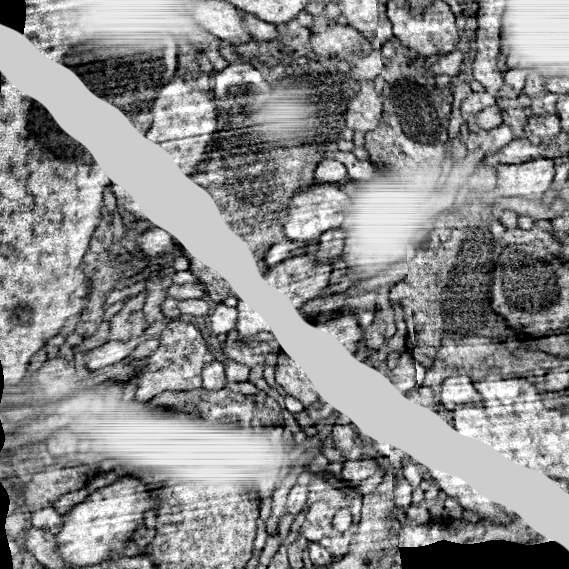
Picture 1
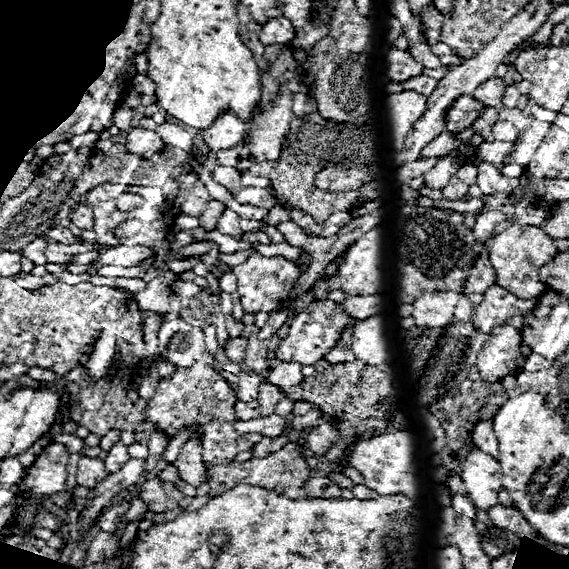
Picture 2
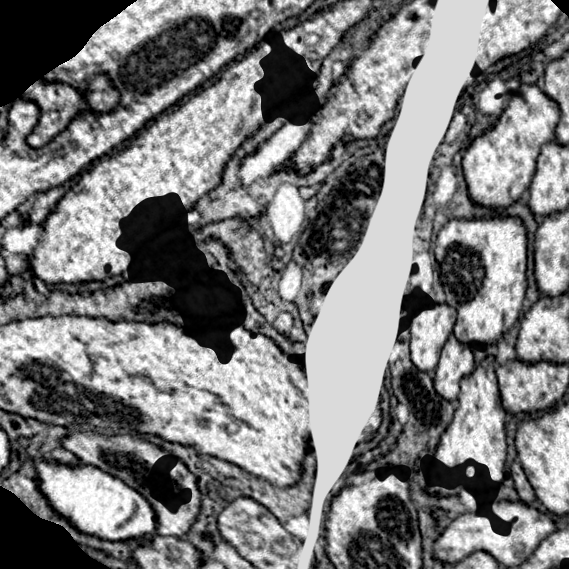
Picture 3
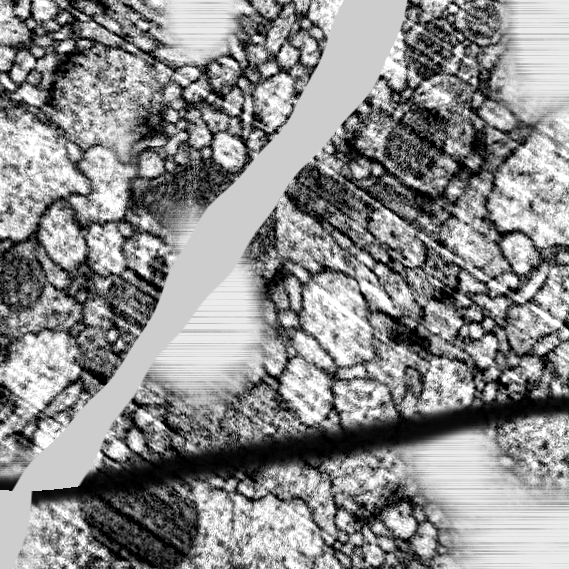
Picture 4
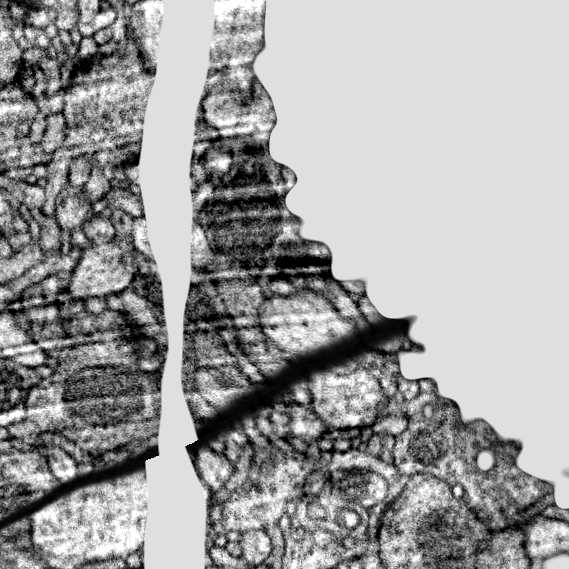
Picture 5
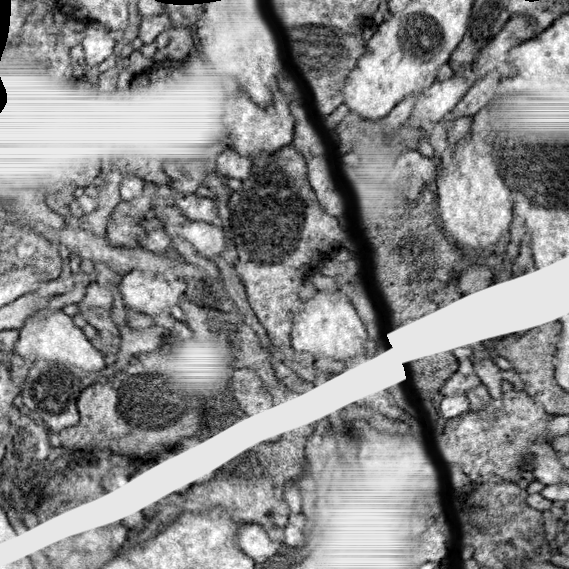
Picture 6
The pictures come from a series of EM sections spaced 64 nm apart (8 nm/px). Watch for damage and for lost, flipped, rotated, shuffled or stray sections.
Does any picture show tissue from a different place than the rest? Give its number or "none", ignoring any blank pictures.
3

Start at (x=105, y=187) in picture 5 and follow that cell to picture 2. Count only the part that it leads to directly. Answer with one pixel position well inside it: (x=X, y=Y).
(x=483, y=126)

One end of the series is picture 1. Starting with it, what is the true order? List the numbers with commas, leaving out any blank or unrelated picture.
1, 2, 6, 4, 5

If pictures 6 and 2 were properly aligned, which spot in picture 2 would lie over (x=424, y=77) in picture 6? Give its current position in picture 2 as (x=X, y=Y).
(x=513, y=478)

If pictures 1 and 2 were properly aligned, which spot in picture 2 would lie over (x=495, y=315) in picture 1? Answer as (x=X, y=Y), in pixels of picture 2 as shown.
(x=316, y=110)

